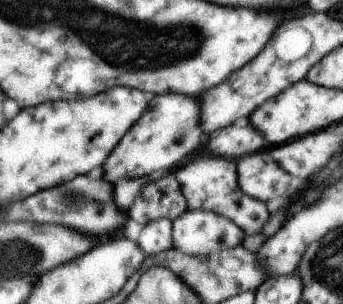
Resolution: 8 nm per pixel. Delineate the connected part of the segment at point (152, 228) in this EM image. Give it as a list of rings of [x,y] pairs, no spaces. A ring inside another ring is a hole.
[[[157,218],[156,220],[147,222],[140,230],[135,242],[144,252],[146,257],[155,257],[159,252],[166,252],[171,246],[171,220],[166,218]]]

